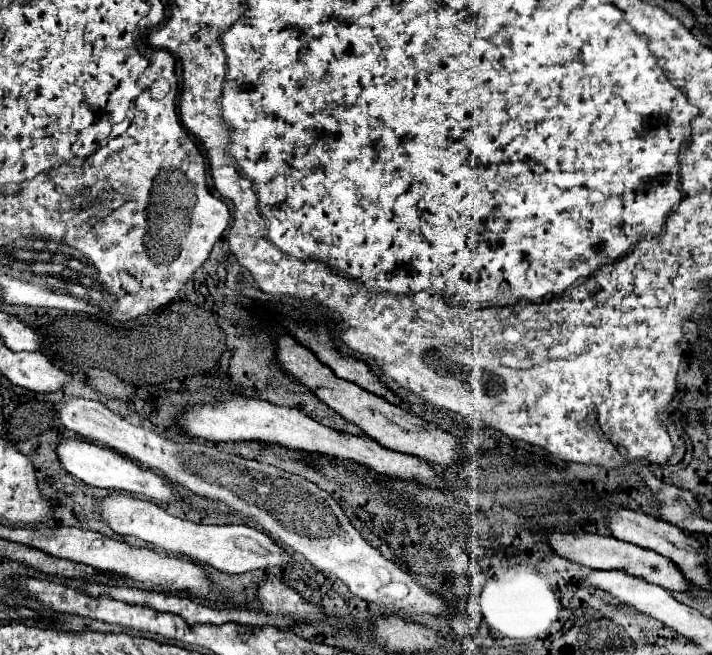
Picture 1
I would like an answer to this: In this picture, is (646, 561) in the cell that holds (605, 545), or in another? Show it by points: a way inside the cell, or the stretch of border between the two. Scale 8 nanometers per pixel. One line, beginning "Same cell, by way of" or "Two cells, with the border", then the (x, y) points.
Same cell, by way of (626, 550)

